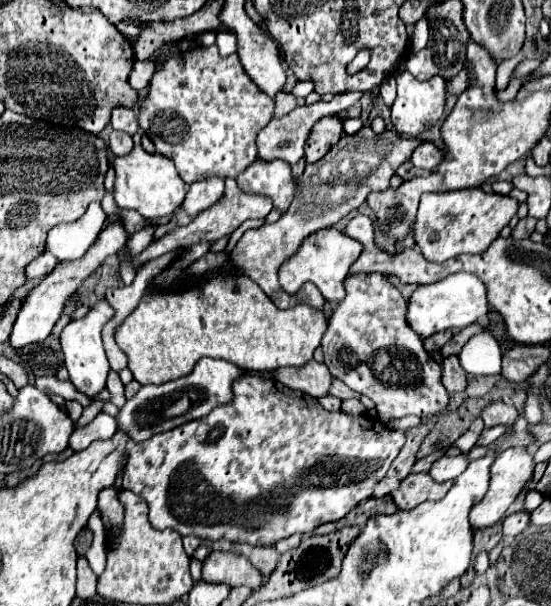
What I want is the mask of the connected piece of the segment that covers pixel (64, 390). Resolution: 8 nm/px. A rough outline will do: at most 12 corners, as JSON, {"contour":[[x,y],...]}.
{"contour":[[57,376],[35,378],[35,388],[47,396],[63,396],[89,406],[91,398]]}

